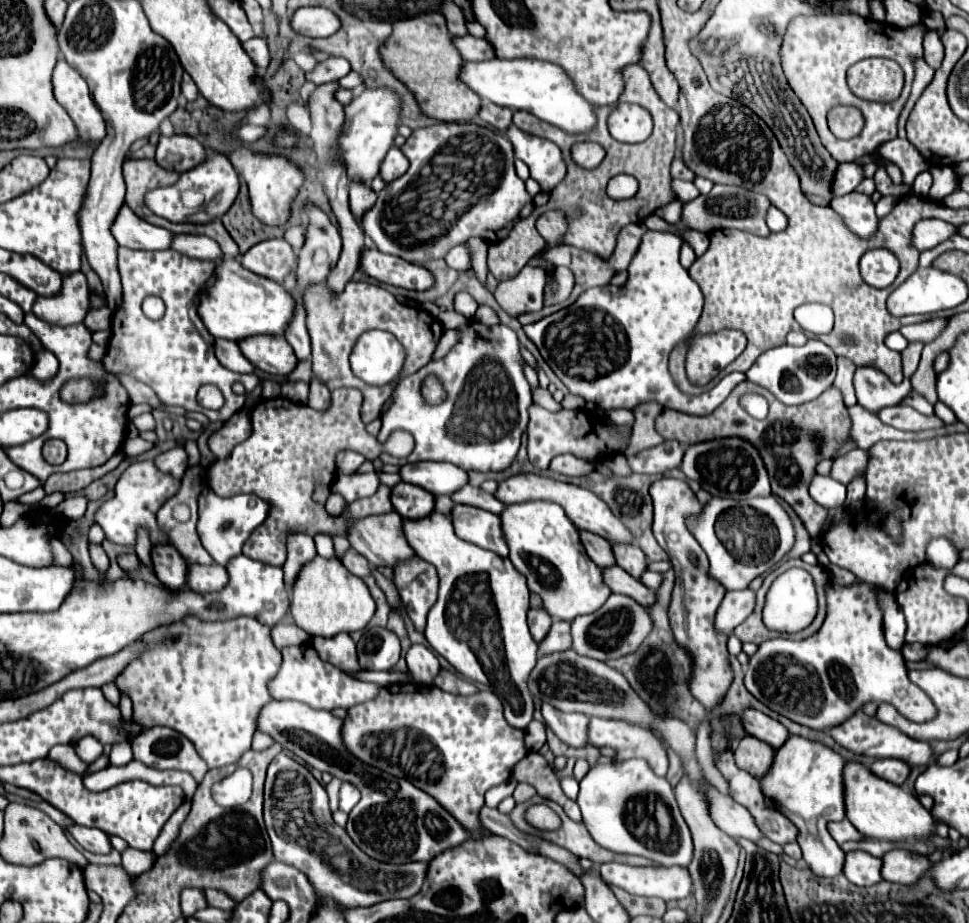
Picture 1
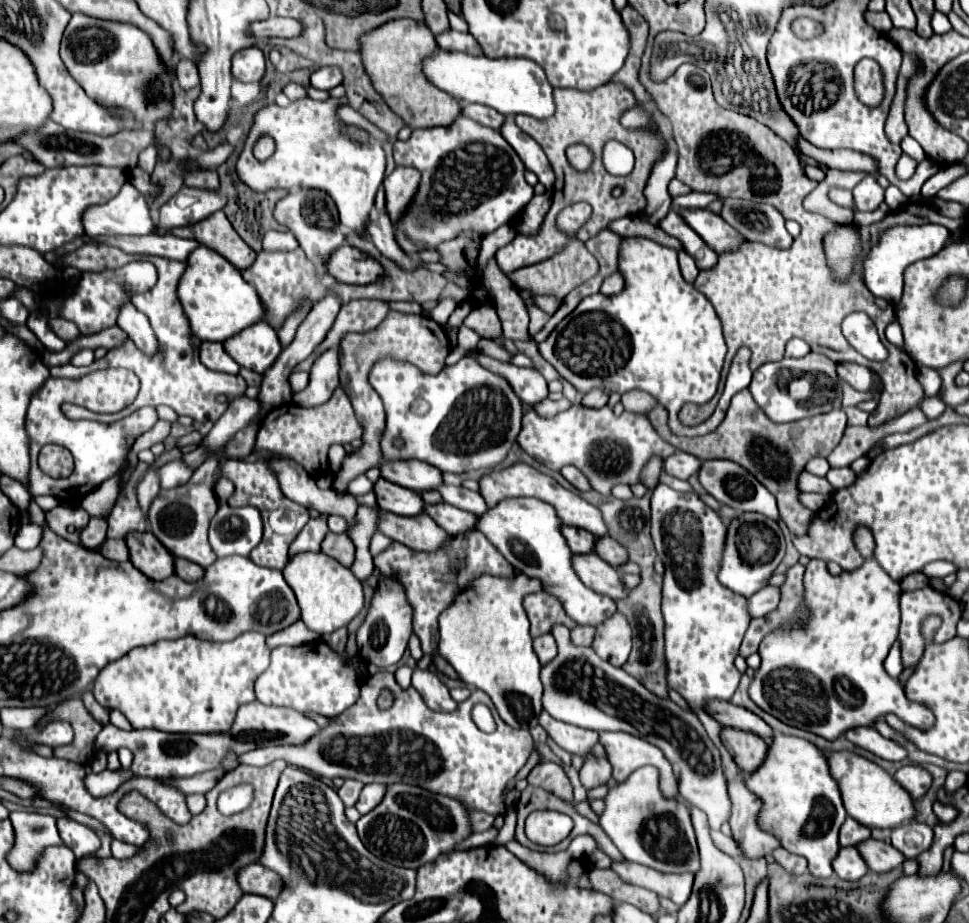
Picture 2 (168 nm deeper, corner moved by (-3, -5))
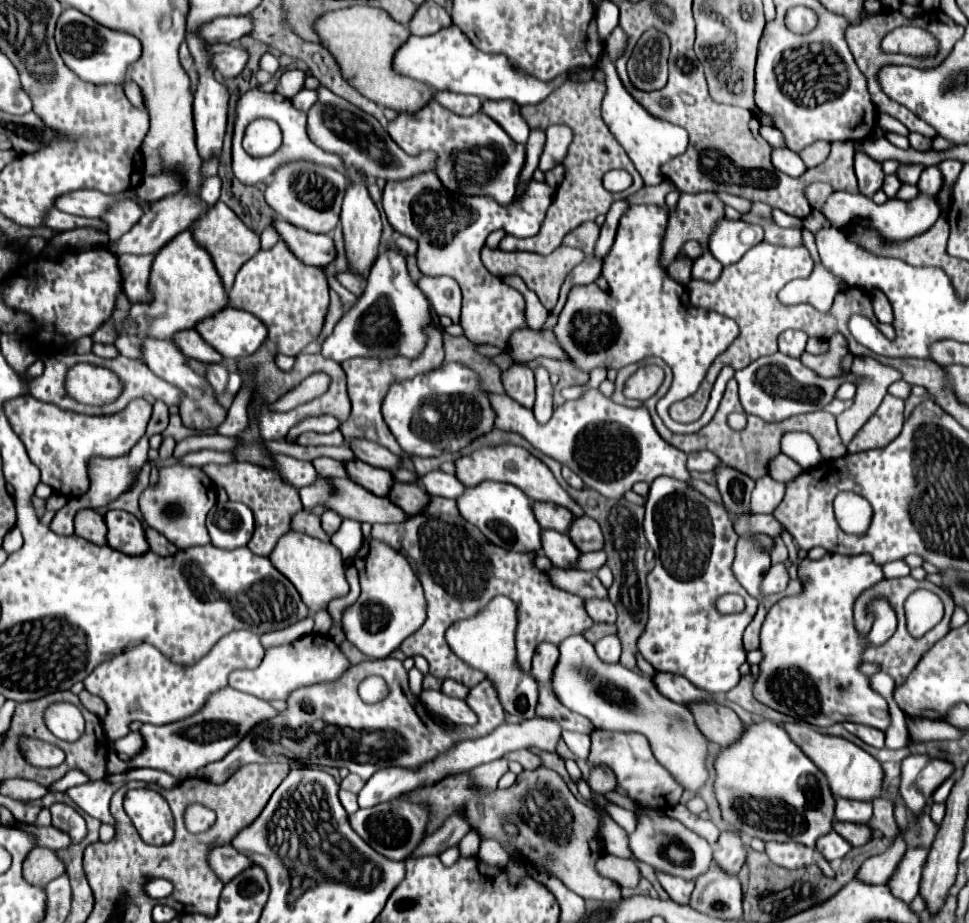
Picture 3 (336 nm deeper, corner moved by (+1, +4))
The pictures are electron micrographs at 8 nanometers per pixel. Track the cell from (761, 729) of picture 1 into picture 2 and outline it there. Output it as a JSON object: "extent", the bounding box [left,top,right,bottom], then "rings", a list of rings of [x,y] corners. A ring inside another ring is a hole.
{"extent":[708,700,772,742],"rings":[[[708,700],[708,714],[712,714],[722,726],[732,726],[738,730],[754,732],[754,734],[766,738],[766,742],[772,740],[772,728],[762,718],[758,718],[756,714],[752,714],[746,708],[734,706],[726,700]]]}

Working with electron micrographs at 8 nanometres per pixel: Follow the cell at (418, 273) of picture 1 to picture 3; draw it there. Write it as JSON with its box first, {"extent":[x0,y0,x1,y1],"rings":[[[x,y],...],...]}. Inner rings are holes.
{"extent":[274,219,336,267],"rings":[[[284,219],[274,221],[276,231],[286,241],[286,245],[300,257],[300,261],[316,267],[326,267],[336,259],[336,247],[330,235],[314,235],[294,225],[288,225]]]}

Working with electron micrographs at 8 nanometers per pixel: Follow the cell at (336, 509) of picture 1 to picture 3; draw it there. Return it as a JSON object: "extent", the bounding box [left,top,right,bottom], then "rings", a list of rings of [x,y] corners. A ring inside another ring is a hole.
{"extent":[320,509,342,535],"rings":[[[328,509],[320,519],[322,519],[322,527],[324,527],[324,531],[330,533],[330,535],[336,533],[338,527],[340,527],[340,523],[342,523],[342,517],[340,517],[336,511],[330,511],[330,509]]]}

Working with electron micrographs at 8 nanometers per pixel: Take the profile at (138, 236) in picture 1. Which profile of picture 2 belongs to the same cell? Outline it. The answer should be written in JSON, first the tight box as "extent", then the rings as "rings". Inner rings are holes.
{"extent":[84,182,154,236],"rings":[[[126,182],[116,198],[84,210],[84,232],[88,236],[152,234],[154,222],[144,194]]]}

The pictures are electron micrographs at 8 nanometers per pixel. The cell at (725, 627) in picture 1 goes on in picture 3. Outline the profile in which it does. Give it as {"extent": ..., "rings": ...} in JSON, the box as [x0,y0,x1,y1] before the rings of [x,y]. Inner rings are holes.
{"extent":[760,563,790,597],"rings":[[[782,563],[772,565],[772,567],[768,569],[768,573],[764,575],[762,583],[760,583],[762,597],[784,591],[784,589],[786,589],[786,585],[788,585],[788,579],[790,579],[790,577],[788,577],[788,569],[786,569]]]}

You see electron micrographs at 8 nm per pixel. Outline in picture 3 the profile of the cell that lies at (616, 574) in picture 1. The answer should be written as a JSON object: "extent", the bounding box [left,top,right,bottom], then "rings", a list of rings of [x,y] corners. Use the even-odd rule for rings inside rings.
{"extent":[544,531,580,569],"rings":[[[544,531],[544,555],[552,561],[554,567],[574,569],[580,557],[580,551],[570,541],[568,535],[562,535],[556,531]]]}

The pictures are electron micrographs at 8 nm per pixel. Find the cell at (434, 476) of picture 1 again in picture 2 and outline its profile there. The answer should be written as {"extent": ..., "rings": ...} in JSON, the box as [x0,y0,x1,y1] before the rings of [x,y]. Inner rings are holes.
{"extent":[380,460,442,492],"rings":[[[408,460],[408,462],[382,462],[380,464],[382,478],[404,486],[414,492],[424,492],[438,488],[442,484],[442,474],[434,466],[428,466],[420,460]]]}

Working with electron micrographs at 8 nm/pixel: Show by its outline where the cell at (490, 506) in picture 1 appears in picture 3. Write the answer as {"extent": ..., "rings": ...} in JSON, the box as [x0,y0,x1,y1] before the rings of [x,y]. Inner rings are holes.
{"extent":[422,471,466,499],"rings":[[[430,471],[428,475],[422,477],[422,485],[430,495],[446,499],[458,499],[466,491],[466,487],[454,475],[444,471]]]}

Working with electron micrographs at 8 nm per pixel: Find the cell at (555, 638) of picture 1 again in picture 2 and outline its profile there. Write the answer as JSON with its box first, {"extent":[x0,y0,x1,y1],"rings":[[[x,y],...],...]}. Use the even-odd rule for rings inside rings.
{"extent":[572,626,594,646],"rings":[[[576,626],[572,630],[572,642],[578,646],[592,646],[594,626]]]}

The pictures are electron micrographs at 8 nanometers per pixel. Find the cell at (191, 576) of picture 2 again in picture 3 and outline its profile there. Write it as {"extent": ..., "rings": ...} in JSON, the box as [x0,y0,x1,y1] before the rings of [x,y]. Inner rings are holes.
{"extent":[148,529,178,557],"rings":[[[148,529],[148,543],[150,543],[150,549],[160,555],[160,557],[172,557],[178,553],[176,545],[172,545],[168,539],[164,539],[160,533],[156,533],[154,529]]]}

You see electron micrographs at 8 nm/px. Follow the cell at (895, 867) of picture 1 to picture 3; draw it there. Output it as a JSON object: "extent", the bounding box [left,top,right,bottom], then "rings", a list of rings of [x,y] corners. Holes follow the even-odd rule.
{"extent":[834,823,872,847],"rings":[[[834,823],[834,831],[840,833],[844,839],[848,839],[848,843],[852,847],[862,847],[872,839],[872,831],[868,825],[860,825],[860,823]]]}

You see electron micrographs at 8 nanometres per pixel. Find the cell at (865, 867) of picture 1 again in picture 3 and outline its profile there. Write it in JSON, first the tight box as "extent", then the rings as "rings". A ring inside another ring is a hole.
{"extent":[816,831,852,861],"rings":[[[836,831],[820,837],[820,841],[816,843],[816,849],[826,857],[826,861],[834,861],[834,859],[844,859],[846,853],[852,849],[852,845],[840,837]]]}

